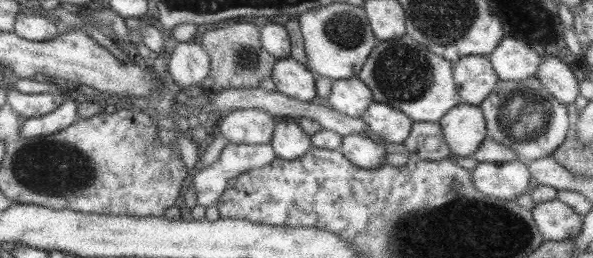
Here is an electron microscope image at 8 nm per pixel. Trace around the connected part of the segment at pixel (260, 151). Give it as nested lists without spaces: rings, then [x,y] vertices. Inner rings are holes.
[[[269,143],[225,144],[216,162],[191,176],[188,186],[194,190],[196,204],[203,207],[215,204],[226,185],[239,173],[269,164],[275,157]]]

